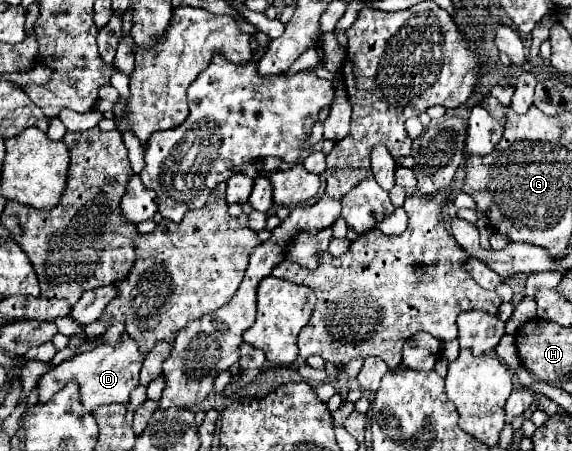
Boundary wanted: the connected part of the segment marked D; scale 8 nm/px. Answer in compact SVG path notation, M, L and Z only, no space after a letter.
M123 334L123 344L119 348L101 344L89 352L77 354L71 360L61 362L59 366L51 368L47 374L43 374L37 382L37 400L39 402L49 402L55 392L59 392L67 382L79 384L79 396L81 396L81 406L87 412L93 412L99 406L107 406L113 402L127 404L131 390L139 384L139 370L141 370L143 358L139 354L139 346L135 340L129 338L129 334Z

